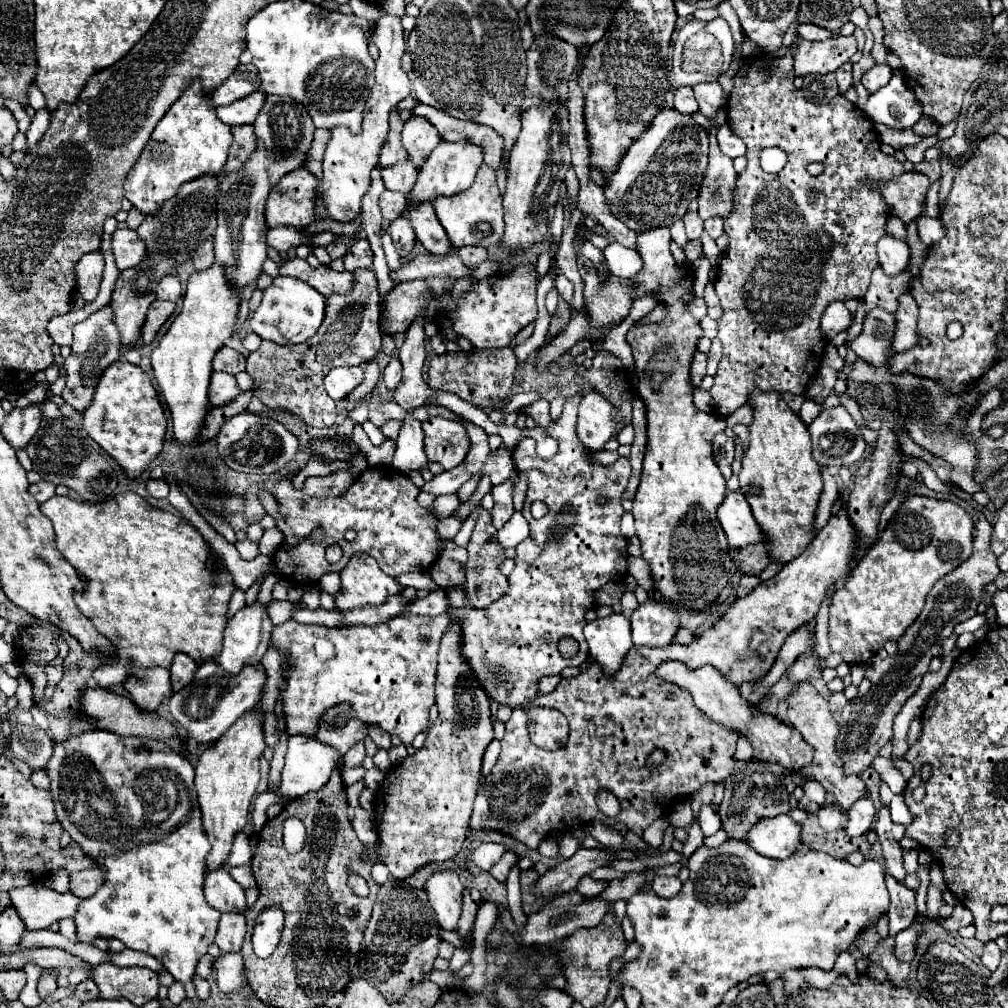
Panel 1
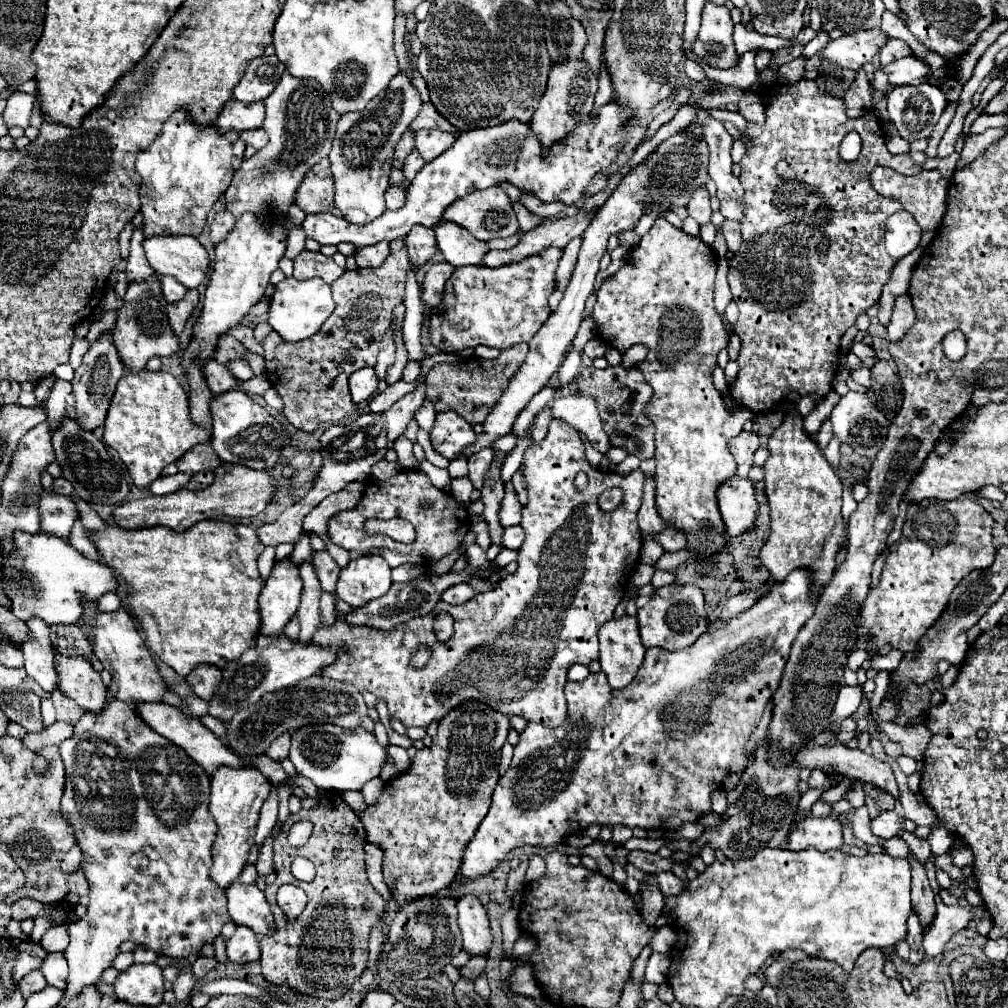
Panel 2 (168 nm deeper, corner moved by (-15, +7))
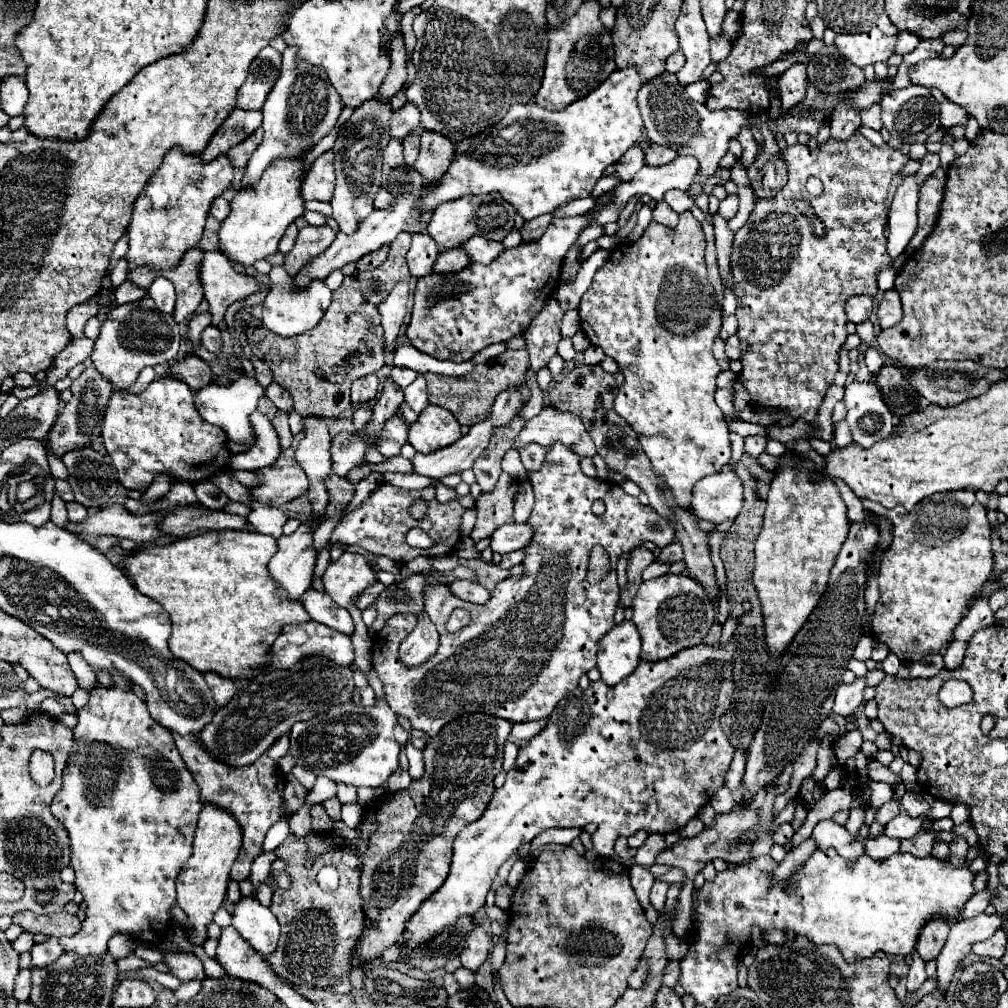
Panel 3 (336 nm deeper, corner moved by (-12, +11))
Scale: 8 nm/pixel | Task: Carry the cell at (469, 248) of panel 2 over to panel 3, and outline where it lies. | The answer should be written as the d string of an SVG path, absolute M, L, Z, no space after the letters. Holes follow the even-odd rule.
M472 236L460 248L468 254L472 262L478 262L478 264L490 264L504 250L502 242L484 240L484 236Z

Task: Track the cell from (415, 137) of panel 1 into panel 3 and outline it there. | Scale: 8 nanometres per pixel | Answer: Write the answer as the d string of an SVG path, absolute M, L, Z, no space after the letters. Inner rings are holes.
M420 132L420 156L414 168L426 178L436 180L444 168L448 168L454 152L454 144L440 132Z

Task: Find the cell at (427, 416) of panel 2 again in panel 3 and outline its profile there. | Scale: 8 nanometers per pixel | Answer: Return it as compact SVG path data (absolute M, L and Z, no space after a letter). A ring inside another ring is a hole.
M418 376L408 388L404 388L404 396L406 396L406 404L420 414L426 406L428 406L428 394L426 394L426 382L424 376Z

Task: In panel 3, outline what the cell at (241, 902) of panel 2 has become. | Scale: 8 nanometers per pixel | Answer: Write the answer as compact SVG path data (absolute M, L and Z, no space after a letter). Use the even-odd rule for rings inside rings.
M254 896L240 898L234 904L232 926L240 932L242 938L250 942L250 946L258 954L268 956L276 950L280 938L280 924L270 908L262 906Z

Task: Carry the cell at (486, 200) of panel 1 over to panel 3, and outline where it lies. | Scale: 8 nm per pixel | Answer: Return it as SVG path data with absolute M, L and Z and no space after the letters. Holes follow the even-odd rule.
M464 196L458 200L444 202L432 214L428 224L428 234L436 240L440 248L458 248L464 240L478 234L488 240L502 240L514 228L514 206L496 200L492 196Z

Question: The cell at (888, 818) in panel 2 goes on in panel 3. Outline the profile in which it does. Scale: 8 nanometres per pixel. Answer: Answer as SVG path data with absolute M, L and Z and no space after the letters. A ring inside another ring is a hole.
M898 814L894 816L886 828L884 828L884 834L890 836L890 838L898 838L898 840L904 840L904 838L912 838L916 836L920 830L922 830L922 820L920 818L912 818L908 814Z

